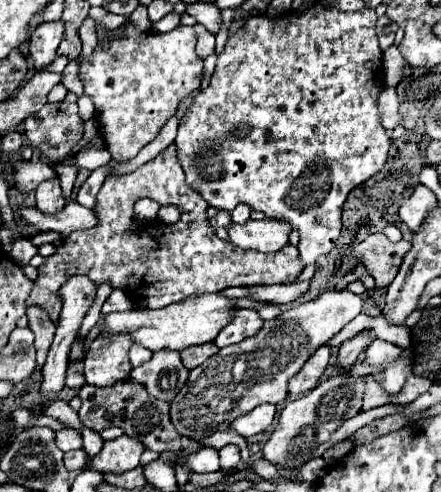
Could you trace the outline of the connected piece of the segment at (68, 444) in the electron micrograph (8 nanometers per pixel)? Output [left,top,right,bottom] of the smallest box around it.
[55,427,83,451]

